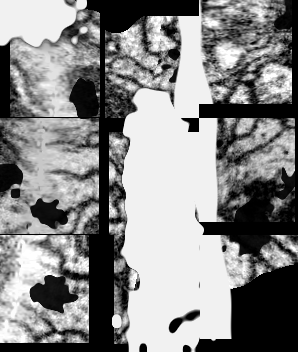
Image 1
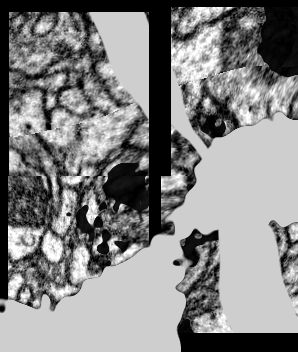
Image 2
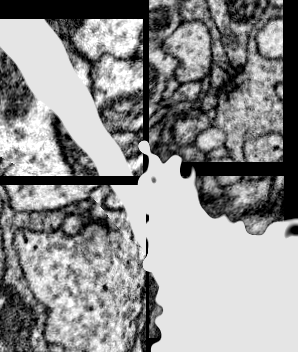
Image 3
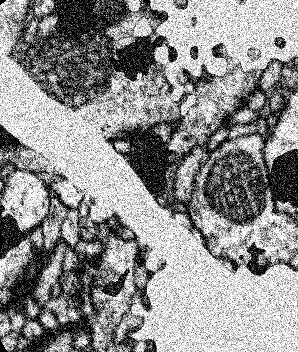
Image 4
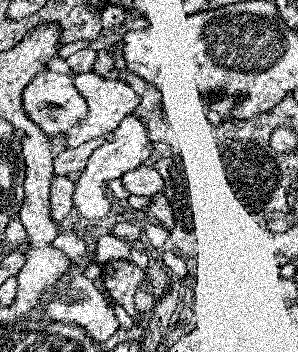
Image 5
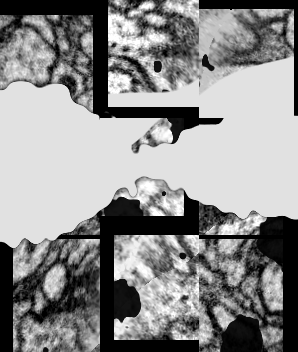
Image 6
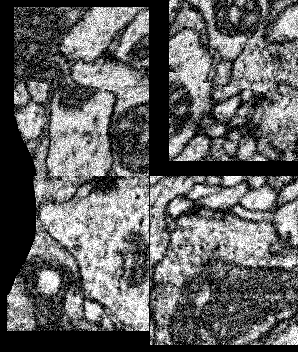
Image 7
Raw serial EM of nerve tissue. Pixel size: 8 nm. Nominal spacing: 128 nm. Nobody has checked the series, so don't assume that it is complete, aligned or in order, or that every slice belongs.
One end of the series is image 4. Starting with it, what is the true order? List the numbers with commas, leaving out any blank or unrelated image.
4, 7, 3, 6, 1, 5, 2

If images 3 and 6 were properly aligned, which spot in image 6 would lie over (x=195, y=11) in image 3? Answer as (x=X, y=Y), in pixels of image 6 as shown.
(x=126, y=56)

